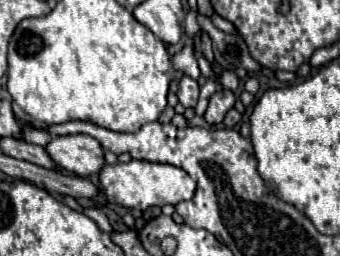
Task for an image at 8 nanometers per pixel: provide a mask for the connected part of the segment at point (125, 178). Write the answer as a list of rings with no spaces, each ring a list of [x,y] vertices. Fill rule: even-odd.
[[[131,159],[129,163],[117,163],[113,167],[105,165],[99,173],[99,179],[101,179],[101,189],[105,189],[107,201],[139,211],[145,211],[153,205],[163,207],[167,203],[177,205],[181,201],[189,201],[197,189],[197,183],[183,169],[173,165],[137,161],[137,159]]]

